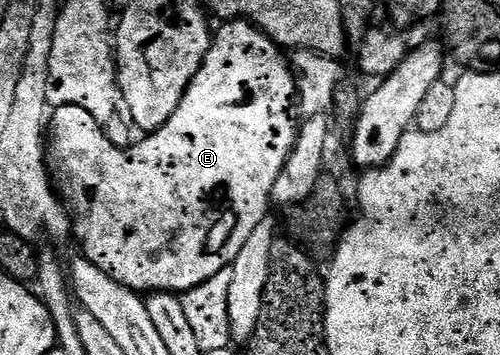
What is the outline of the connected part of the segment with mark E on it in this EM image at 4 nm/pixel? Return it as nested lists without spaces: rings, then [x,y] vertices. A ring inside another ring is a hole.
[[[229,19],[224,22],[225,25],[221,30],[216,30],[215,36],[212,38],[209,50],[207,55],[203,59],[203,63],[199,67],[199,71],[195,75],[195,79],[187,87],[187,91],[183,95],[183,99],[179,103],[179,107],[175,111],[175,115],[171,115],[169,122],[163,127],[159,127],[155,132],[142,136],[140,139],[141,142],[138,145],[133,145],[129,150],[120,149],[121,145],[118,142],[112,142],[110,139],[107,139],[104,128],[97,122],[95,118],[91,115],[87,115],[87,111],[83,111],[83,107],[59,107],[58,109],[53,109],[51,116],[47,121],[47,157],[48,157],[48,166],[49,172],[51,174],[51,180],[53,183],[53,188],[60,200],[63,202],[70,218],[71,218],[71,233],[77,241],[81,244],[80,252],[86,257],[91,263],[95,263],[95,267],[99,267],[99,271],[107,271],[107,275],[111,275],[111,279],[115,279],[119,283],[123,283],[123,287],[132,289],[134,293],[139,293],[142,295],[148,295],[150,293],[175,293],[183,294],[188,289],[194,289],[203,284],[207,279],[211,279],[211,275],[219,275],[219,271],[230,268],[235,259],[235,255],[239,255],[239,251],[243,251],[243,243],[247,243],[247,239],[251,236],[251,231],[255,231],[255,227],[263,220],[266,220],[266,217],[269,215],[268,211],[271,210],[271,202],[273,200],[273,188],[275,187],[275,179],[279,179],[279,175],[283,171],[283,167],[287,163],[287,159],[291,155],[291,151],[295,147],[297,142],[297,131],[299,128],[298,118],[295,116],[295,98],[297,96],[297,83],[293,76],[293,71],[290,65],[290,62],[287,60],[287,57],[284,57],[282,46],[278,45],[276,41],[273,41],[268,37],[265,32],[252,21],[246,21],[244,19]]]

